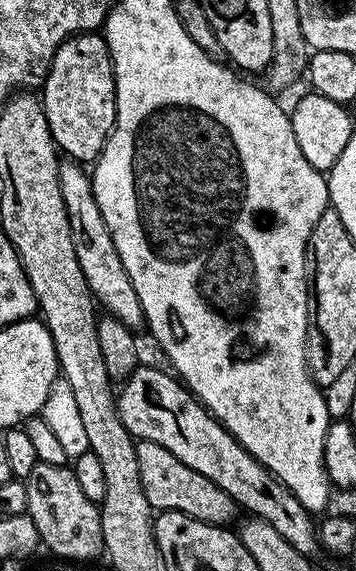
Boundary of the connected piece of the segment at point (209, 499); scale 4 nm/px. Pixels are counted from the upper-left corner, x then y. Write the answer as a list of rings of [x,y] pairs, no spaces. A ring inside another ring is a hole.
[[[143,440],[137,444],[139,462],[139,478],[142,479],[143,494],[153,510],[162,512],[182,512],[192,520],[202,520],[208,524],[228,525],[237,505],[232,498],[215,482],[211,482],[199,474],[199,470],[191,470],[171,450],[159,446],[150,440]]]

